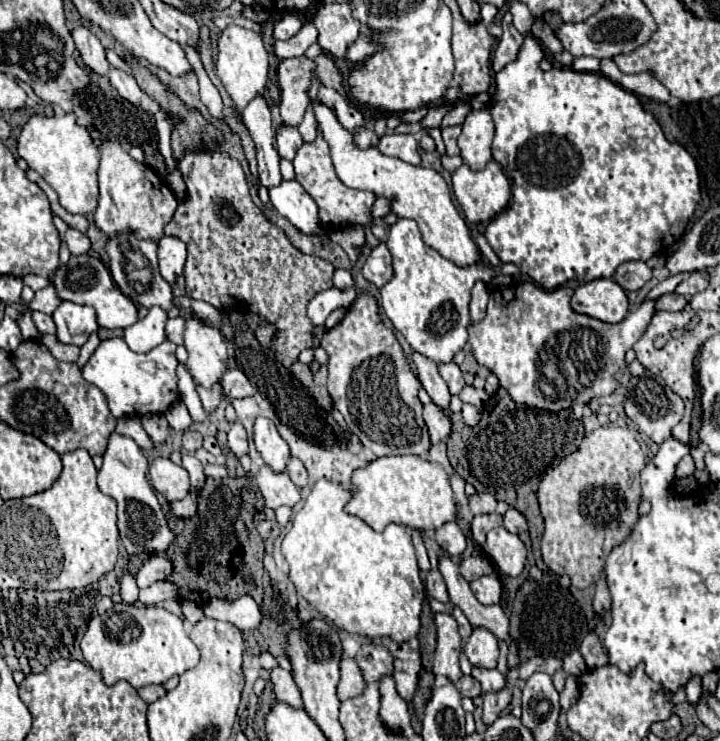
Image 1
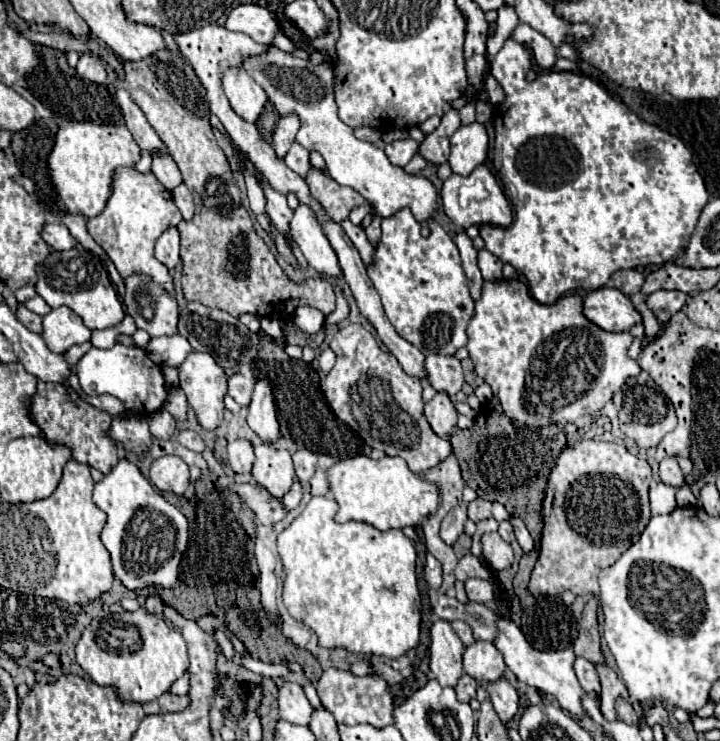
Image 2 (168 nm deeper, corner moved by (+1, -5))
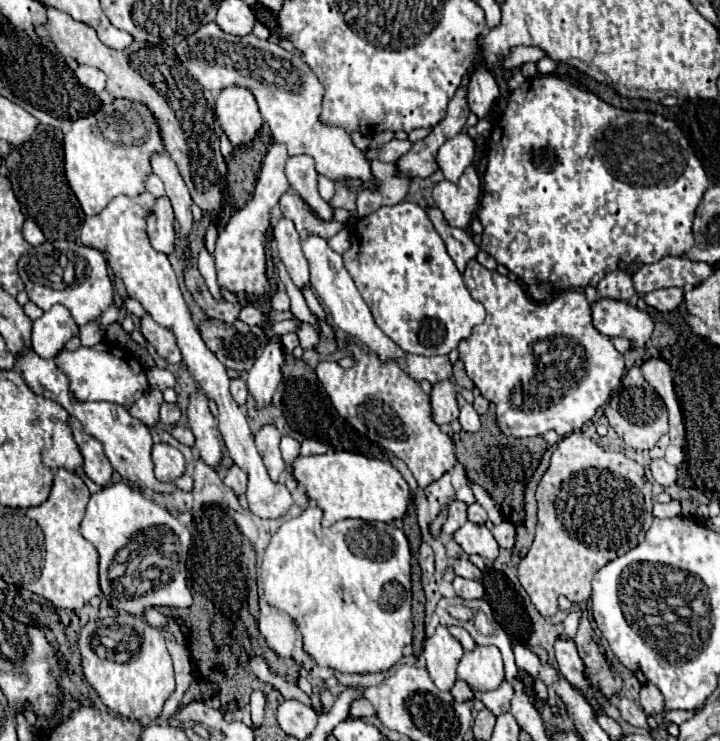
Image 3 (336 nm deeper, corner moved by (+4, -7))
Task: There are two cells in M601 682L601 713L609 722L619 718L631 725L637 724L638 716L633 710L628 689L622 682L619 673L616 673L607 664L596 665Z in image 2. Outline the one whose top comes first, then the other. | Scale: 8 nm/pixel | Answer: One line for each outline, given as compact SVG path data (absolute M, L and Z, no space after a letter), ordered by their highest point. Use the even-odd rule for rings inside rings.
M607 664L596 665L601 682L601 713L602 716L609 722L614 722L618 719L616 704L618 700L630 700L628 689L622 682L619 673L616 673Z
M619 699L618 704L616 704L616 709L619 720L630 723L631 725L637 724L638 716L635 713L635 710L633 710L632 702L630 702L630 700Z

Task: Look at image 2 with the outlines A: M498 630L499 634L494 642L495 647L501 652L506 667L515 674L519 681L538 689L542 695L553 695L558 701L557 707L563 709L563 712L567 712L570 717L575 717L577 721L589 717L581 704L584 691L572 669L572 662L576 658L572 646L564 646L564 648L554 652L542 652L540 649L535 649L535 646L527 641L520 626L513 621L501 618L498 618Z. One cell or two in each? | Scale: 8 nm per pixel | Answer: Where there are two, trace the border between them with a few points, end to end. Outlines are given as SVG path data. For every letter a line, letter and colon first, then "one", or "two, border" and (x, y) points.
A: one

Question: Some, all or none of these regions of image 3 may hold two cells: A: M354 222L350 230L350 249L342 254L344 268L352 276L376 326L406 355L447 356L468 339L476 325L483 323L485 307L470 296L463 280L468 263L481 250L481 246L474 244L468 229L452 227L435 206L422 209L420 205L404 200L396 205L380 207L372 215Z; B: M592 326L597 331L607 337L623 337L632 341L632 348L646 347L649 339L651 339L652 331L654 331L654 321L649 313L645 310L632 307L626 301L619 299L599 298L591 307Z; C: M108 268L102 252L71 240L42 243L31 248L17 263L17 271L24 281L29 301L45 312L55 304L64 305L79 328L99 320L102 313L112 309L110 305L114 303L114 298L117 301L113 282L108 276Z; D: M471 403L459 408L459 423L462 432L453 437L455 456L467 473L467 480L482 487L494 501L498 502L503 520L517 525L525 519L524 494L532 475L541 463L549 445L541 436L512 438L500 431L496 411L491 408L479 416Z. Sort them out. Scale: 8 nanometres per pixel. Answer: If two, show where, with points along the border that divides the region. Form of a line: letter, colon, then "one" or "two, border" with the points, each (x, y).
A: two, border (426, 209), (427, 216), (443, 240), (449, 257), (462, 274)
B: one
C: one
D: two, border (480, 416), (480, 427), (476, 431), (462, 431)

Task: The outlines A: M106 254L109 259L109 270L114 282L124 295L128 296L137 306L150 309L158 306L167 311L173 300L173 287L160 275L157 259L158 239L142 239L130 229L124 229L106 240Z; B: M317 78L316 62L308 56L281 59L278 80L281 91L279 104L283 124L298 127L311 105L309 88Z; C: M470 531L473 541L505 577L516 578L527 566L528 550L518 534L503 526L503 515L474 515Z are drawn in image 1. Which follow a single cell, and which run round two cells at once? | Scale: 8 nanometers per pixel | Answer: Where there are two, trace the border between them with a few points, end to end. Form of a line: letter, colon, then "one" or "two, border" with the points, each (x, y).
A: one
B: one
C: two, border (502, 525), (494, 527), (486, 535), (482, 548)

